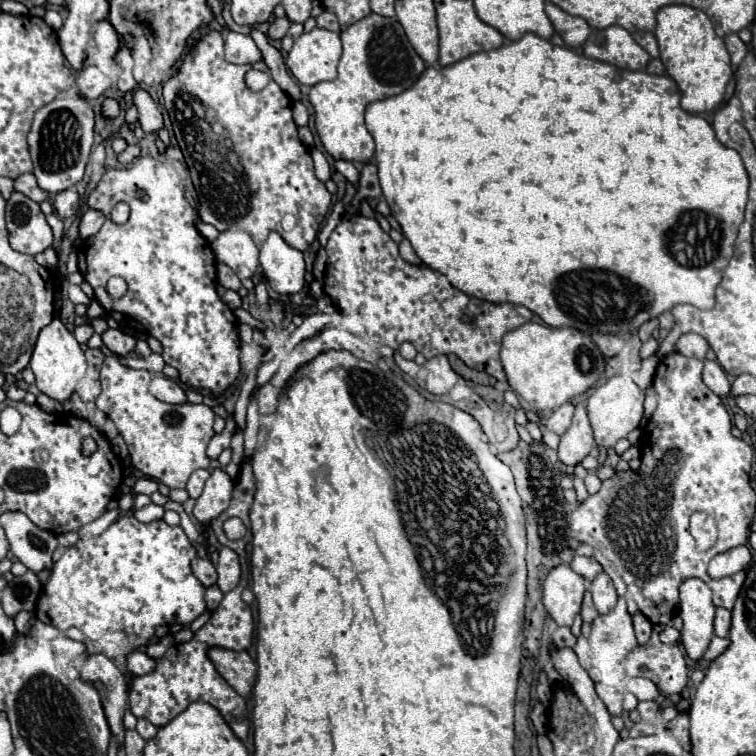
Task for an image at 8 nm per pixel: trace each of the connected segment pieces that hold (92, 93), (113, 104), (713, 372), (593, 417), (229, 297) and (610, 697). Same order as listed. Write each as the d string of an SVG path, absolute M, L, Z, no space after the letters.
M94 66L84 68L78 76L76 76L76 92L86 98L86 100L96 100L104 94L104 90L108 88L108 78Z
M104 98L104 102L102 102L102 114L104 114L104 118L118 118L120 116L120 102L118 100L114 100L114 98Z
M706 360L704 362L704 372L702 372L704 384L718 396L726 396L730 392L730 380L726 376L726 372L722 370L722 366L714 360Z
M618 374L618 376L612 376L610 380L606 380L604 384L596 386L588 394L588 402L586 402L588 418L590 418L590 424L592 424L592 430L594 430L596 444L610 448L618 440L626 438L634 428L638 428L642 412L644 412L642 404L644 404L644 392L628 376Z
M218 286L218 294L220 294L220 298L234 310L234 308L239 308L242 305L242 300L239 294L236 294L234 290L228 290L228 288L222 288L222 286Z
M596 684L596 694L598 694L600 700L606 704L608 712L610 712L612 716L620 716L620 714L622 714L622 694L620 694L616 688Z

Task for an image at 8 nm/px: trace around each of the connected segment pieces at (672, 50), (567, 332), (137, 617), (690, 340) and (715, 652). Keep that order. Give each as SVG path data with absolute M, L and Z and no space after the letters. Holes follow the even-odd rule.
M670 4L656 14L656 39L660 50L660 60L666 66L670 78L676 80L682 90L682 108L690 114L710 112L718 108L724 100L726 84L732 78L730 56L724 40L714 32L710 18L692 6Z
M526 322L510 330L502 340L500 358L508 384L528 402L532 410L554 410L566 400L586 394L594 388L606 370L606 358L598 346L576 328L552 328L538 322Z
M103 514L78 530L79 540L74 546L82 555L82 564L70 574L68 588L70 588L70 596L82 608L84 614L84 624L79 629L85 636L87 653L103 654L121 666L126 663L127 654L122 650L129 648L128 644L134 650L146 646L158 626L162 624L190 626L206 610L206 602L204 602L206 588L198 582L198 578L190 570L190 560L196 556L196 550L180 526L170 526L164 520L142 524L132 514L122 514L108 530L103 532L99 529L102 520ZM101 634L105 634L103 642L97 642L103 644L103 648L92 649L93 640L102 640Z
M684 334L676 346L678 346L678 352L688 358L704 360L708 354L708 342L700 334Z
M714 636L712 642L710 642L710 646L708 646L708 650L706 650L706 654L704 654L704 660L714 660L714 658L718 658L728 646L730 646L730 640L728 640L728 638L718 638L718 636Z

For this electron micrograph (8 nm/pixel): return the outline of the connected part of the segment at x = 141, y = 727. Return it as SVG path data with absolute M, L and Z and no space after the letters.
M138 720L138 726L136 726L136 732L144 738L144 740L150 740L150 738L154 738L156 736L156 732L158 732L158 728L154 726L154 724L150 724L148 720Z

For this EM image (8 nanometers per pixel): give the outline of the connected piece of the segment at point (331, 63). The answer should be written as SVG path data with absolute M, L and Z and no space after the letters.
M314 28L312 32L304 32L292 46L286 58L286 66L294 74L294 78L304 84L304 86L314 86L324 80L334 80L336 78L336 66L342 54L342 42L336 32L324 30L324 28Z

